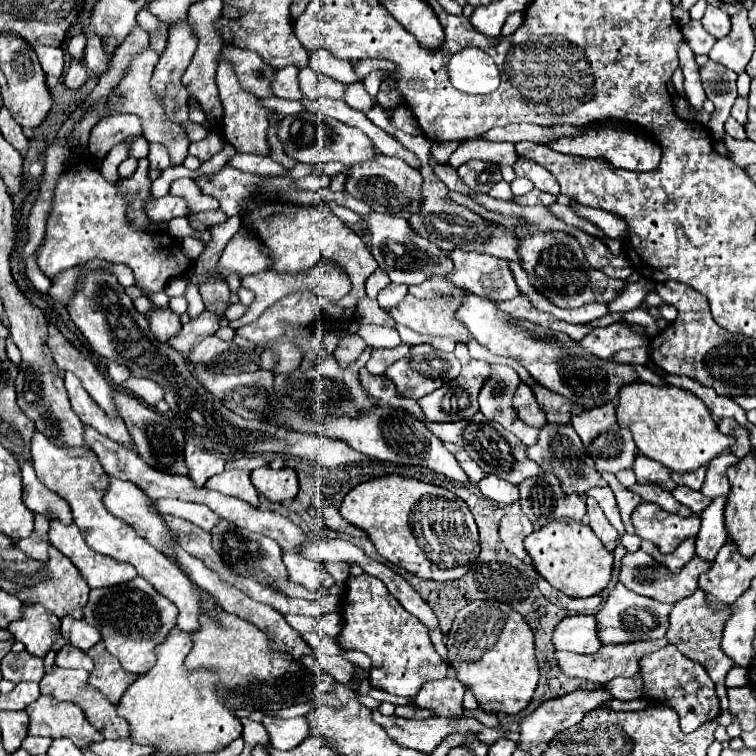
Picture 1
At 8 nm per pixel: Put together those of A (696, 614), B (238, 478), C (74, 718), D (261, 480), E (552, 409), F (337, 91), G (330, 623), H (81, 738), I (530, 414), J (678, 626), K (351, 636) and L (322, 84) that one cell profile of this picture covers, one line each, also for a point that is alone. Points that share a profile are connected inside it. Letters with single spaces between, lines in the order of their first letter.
A J
B
C H
D
E
F L
G
I
K

